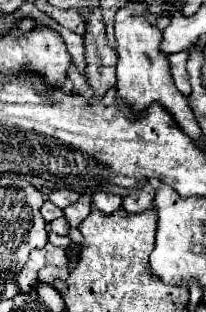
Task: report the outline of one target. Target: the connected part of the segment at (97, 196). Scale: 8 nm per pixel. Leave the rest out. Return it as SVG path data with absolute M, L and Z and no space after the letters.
M97 189L93 193L93 205L103 213L111 213L111 211L117 211L121 207L121 197L115 193L107 193L103 189Z

